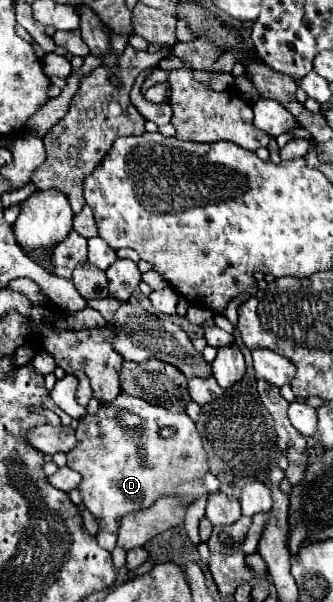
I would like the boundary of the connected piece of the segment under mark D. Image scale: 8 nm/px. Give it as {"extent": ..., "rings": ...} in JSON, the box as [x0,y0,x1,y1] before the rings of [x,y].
{"extent":[68,394,208,534],"rings":[[[120,394],[114,402],[102,404],[96,416],[82,416],[76,428],[76,448],[68,452],[68,466],[82,474],[82,484],[78,486],[84,506],[98,518],[100,528],[116,534],[120,518],[128,512],[138,512],[150,508],[162,496],[174,496],[176,486],[202,478],[208,472],[208,458],[202,448],[196,424],[186,412],[172,414],[166,408],[152,406],[142,398]]]}

